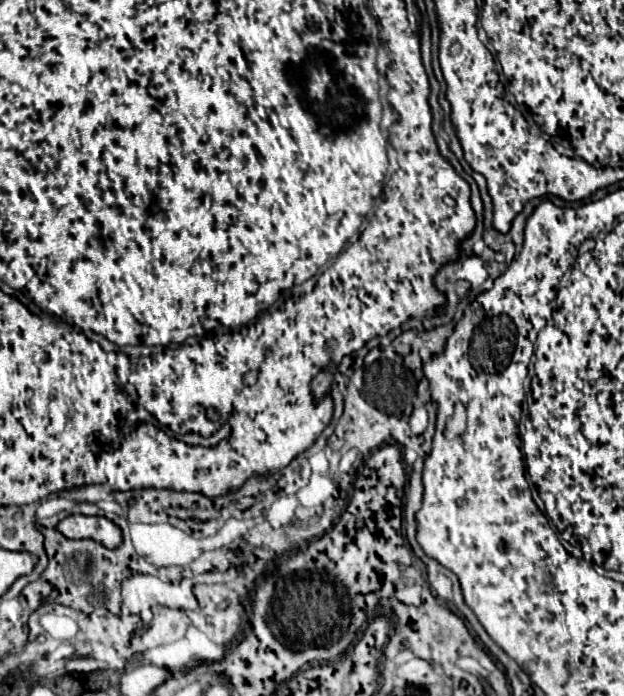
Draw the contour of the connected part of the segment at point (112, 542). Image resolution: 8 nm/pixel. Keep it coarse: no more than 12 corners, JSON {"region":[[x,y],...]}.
{"region":[[67,516],[57,530],[117,548],[121,530],[103,516]]}

